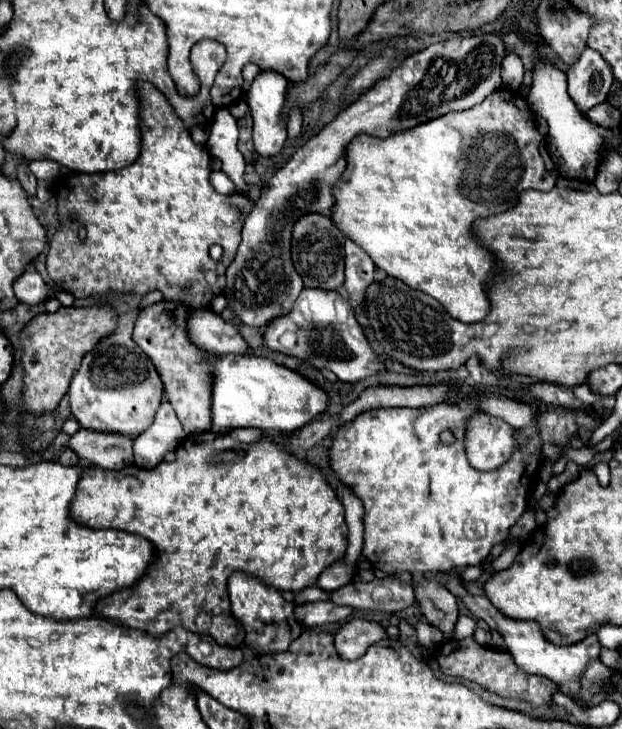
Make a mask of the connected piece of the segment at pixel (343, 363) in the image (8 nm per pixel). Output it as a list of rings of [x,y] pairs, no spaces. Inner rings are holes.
[[[303,289],[289,313],[279,315],[265,325],[263,343],[271,351],[297,357],[317,369],[329,369],[343,383],[357,383],[369,375],[375,375],[377,371],[383,371],[377,355],[373,353],[367,337],[363,335],[355,319],[355,311],[351,311],[349,301],[337,291]]]

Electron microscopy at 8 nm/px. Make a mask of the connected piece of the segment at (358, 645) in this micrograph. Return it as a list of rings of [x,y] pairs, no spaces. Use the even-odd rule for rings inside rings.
[[[351,619],[335,633],[335,649],[341,655],[341,659],[357,661],[367,653],[367,649],[381,641],[385,637],[385,631],[375,621],[365,619]]]

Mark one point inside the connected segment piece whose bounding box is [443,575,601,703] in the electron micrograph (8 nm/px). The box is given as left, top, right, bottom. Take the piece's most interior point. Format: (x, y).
(565, 666)

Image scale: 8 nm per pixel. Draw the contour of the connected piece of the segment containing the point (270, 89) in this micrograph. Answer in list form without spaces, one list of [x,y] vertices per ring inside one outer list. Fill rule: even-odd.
[[[275,71],[259,73],[247,93],[247,101],[253,117],[253,143],[255,143],[255,151],[263,157],[277,155],[287,139],[287,115],[283,111],[285,97],[287,97],[287,79]]]

